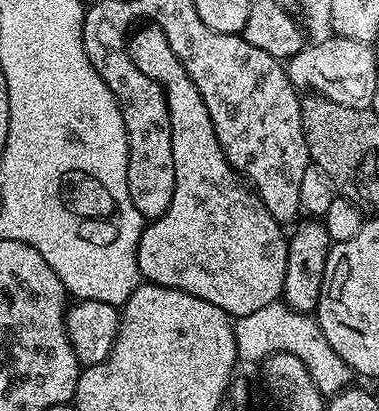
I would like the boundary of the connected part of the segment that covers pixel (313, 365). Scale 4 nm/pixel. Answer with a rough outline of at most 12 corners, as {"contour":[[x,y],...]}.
{"contour":[[283,300],[233,322],[236,356],[300,359],[325,395],[354,374],[311,313]]}

